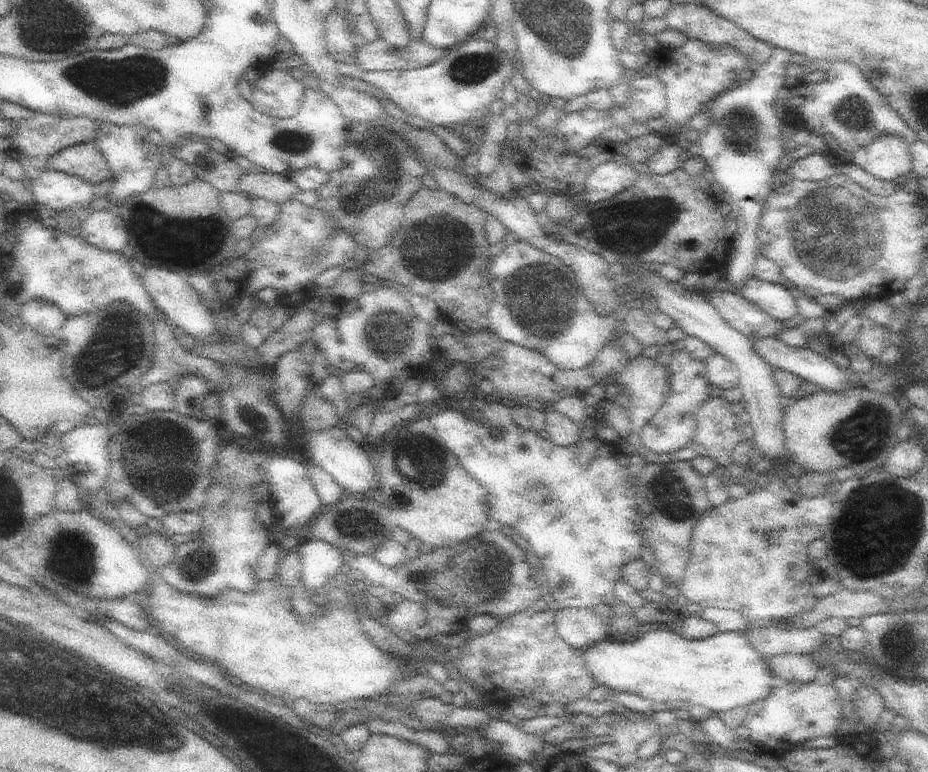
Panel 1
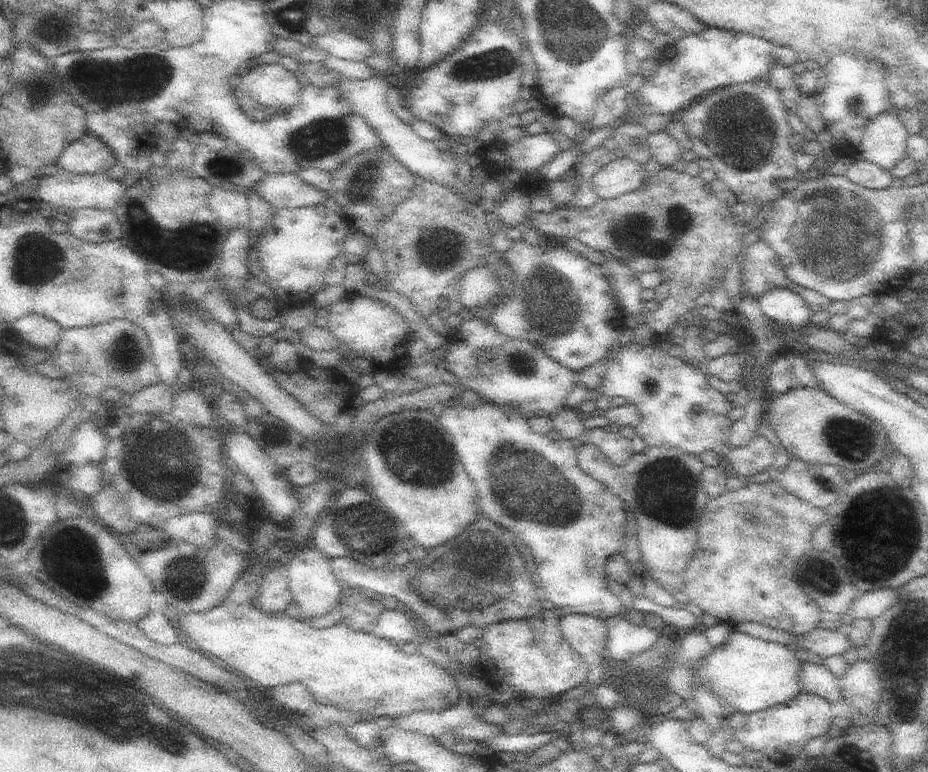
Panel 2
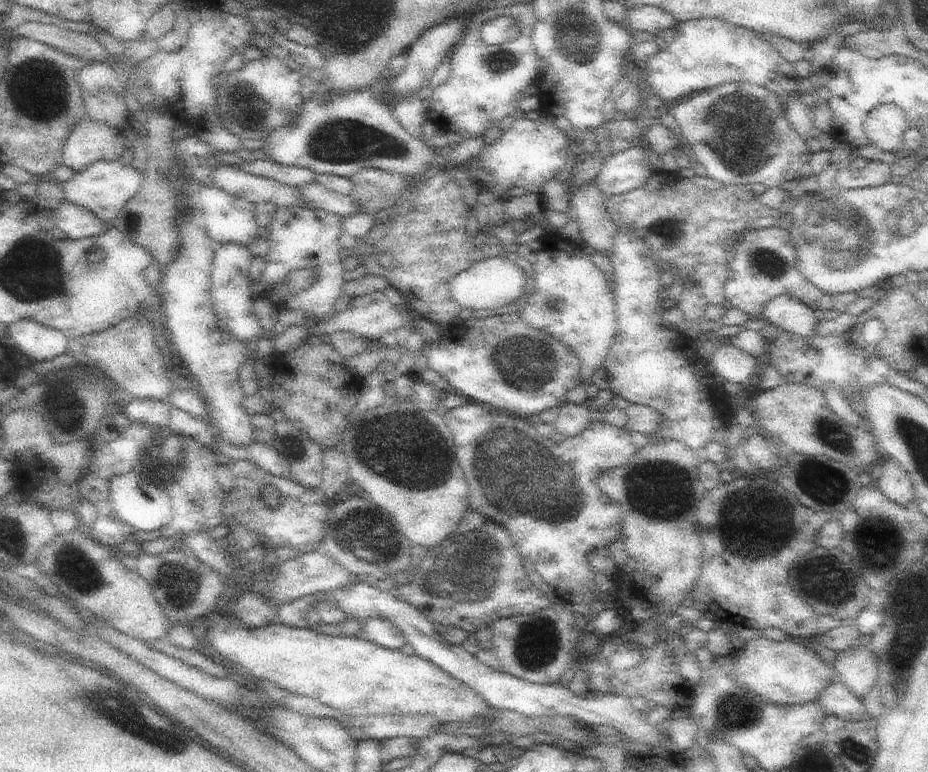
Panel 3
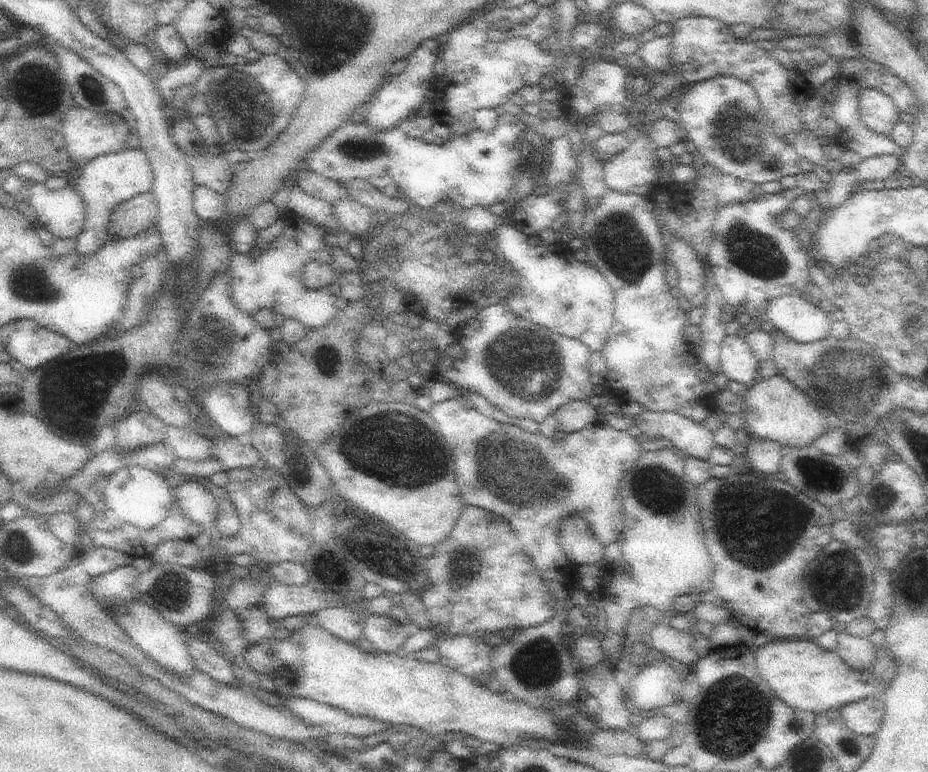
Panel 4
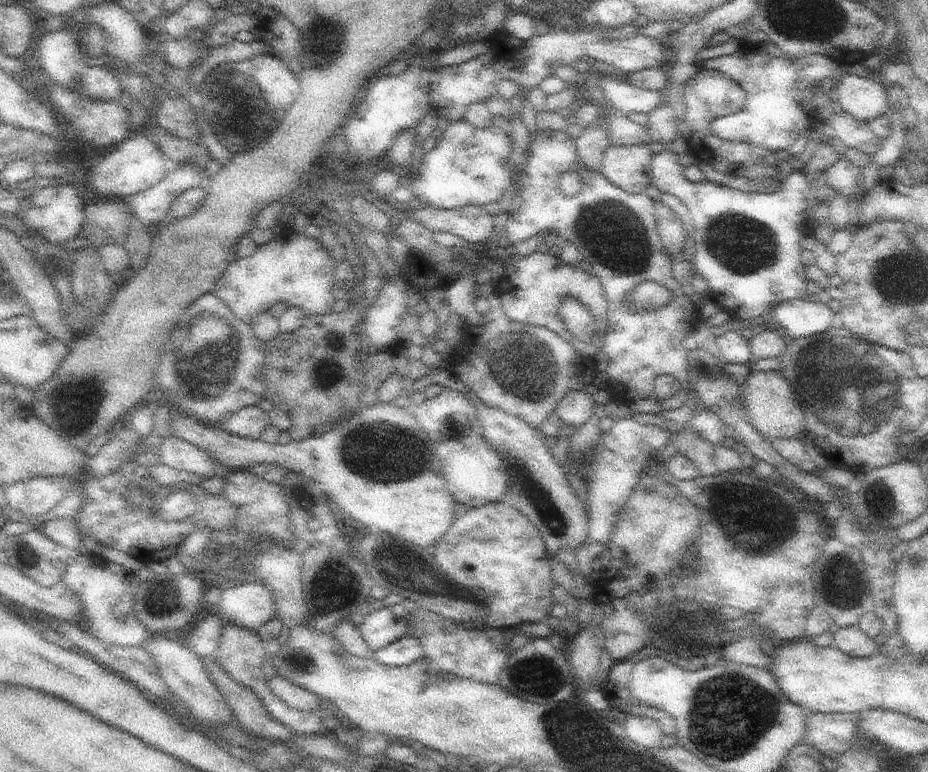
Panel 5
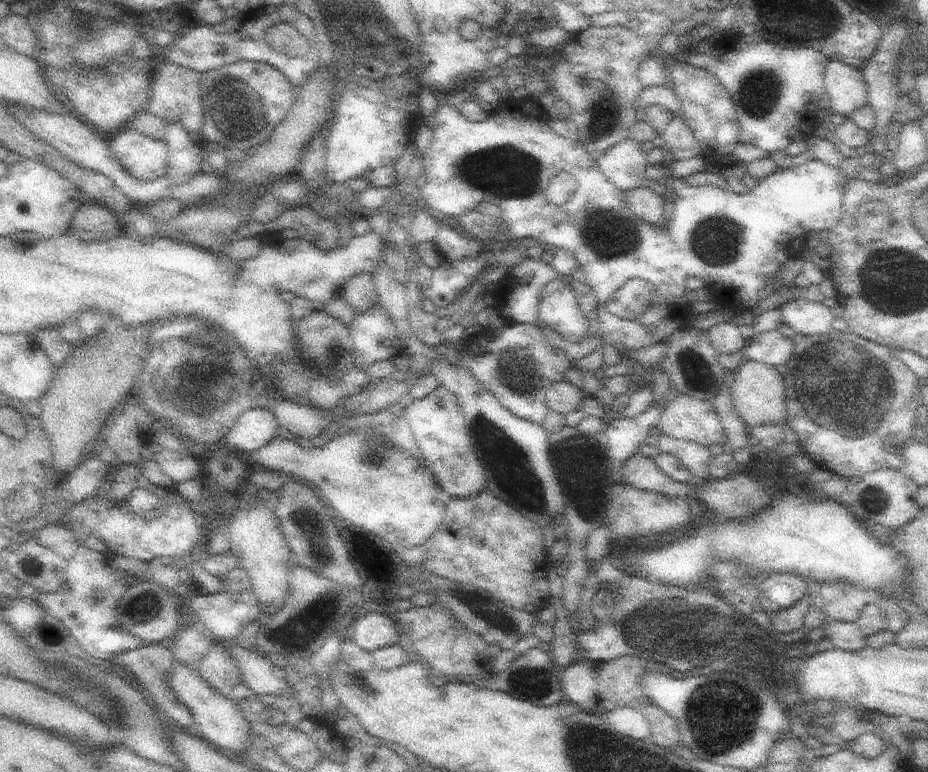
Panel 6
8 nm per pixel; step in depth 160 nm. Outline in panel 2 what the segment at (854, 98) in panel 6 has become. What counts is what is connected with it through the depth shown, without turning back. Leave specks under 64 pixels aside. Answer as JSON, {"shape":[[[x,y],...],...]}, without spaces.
{"shape":[[[880,112],[868,122],[858,150],[864,160],[891,171],[896,164],[909,158],[909,136],[896,113]]]}

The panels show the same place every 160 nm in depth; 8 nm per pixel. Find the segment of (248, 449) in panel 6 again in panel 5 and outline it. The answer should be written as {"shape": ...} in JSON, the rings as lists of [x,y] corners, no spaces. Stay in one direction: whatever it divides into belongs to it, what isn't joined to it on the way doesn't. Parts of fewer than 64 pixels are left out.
{"shape":[[[246,406],[226,418],[220,425],[223,430],[235,436],[258,440],[262,432],[269,426],[268,414],[260,406]]]}

